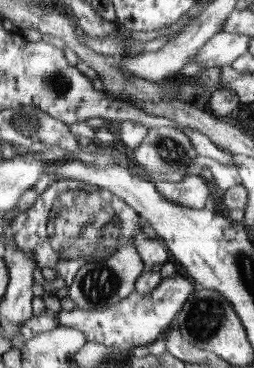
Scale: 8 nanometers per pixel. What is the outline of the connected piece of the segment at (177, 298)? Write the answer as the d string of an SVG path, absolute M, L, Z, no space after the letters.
M175 274L162 279L151 294L134 292L126 299L119 301L115 306L103 311L83 310L75 308L72 311L61 310L57 312L58 325L61 327L74 327L86 335L86 339L115 347L119 352L127 352L139 346L150 345L165 334L171 323L175 321L179 311L191 301L195 295L197 283L187 275Z

